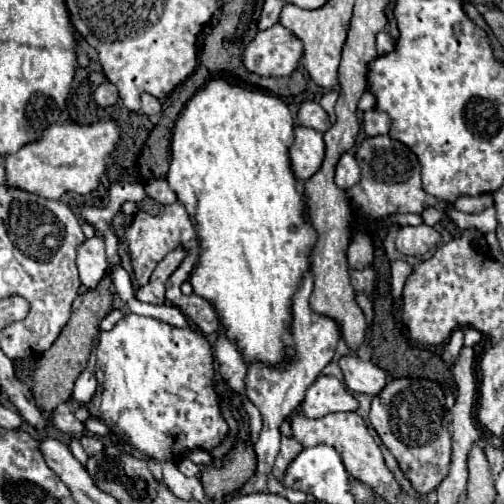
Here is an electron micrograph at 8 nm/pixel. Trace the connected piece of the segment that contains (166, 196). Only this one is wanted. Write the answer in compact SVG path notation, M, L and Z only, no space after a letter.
M152 179L144 185L148 197L152 197L156 203L162 203L162 205L168 205L168 203L174 203L176 201L176 195L172 193L172 189L168 187L166 179Z

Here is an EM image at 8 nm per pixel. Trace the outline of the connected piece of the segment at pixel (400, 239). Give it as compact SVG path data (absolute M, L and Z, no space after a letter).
M416 225L416 227L400 227L396 237L396 249L404 255L424 255L432 247L442 241L442 235L430 225Z

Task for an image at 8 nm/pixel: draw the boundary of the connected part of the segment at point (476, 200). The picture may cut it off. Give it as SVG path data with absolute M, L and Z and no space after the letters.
M480 195L480 197L460 197L454 203L454 207L458 211L466 211L466 213L480 213L480 211L486 209L486 201L484 199L486 199L484 195Z

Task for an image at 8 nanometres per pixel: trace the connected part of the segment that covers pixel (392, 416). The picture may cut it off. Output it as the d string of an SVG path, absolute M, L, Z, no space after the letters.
M398 377L386 383L386 387L372 399L370 423L380 435L382 443L396 457L404 475L412 481L418 493L426 495L436 489L448 475L452 437L448 431L444 391L436 381Z

